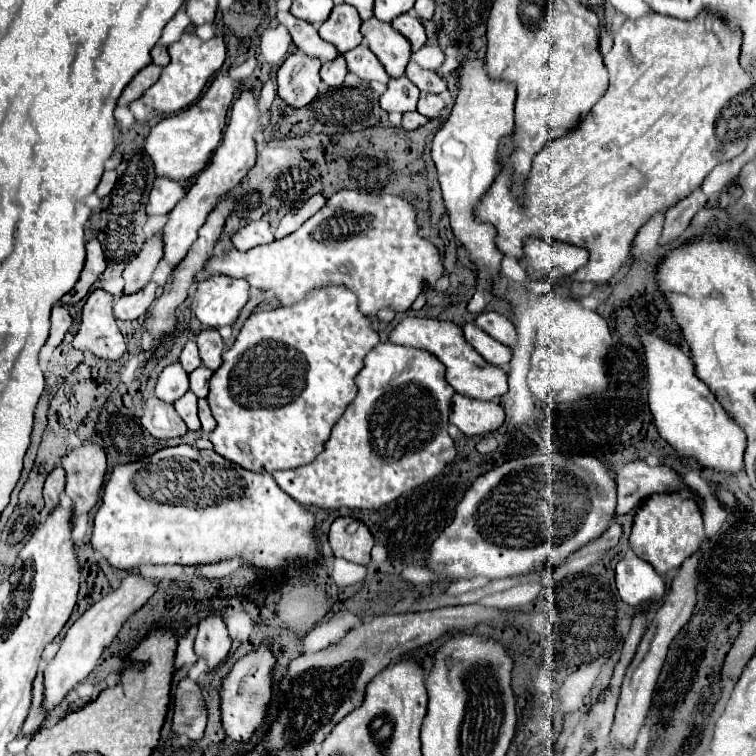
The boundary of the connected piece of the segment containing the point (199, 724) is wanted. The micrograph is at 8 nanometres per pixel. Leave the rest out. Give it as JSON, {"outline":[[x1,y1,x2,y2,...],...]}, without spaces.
{"outline":[[182,679,174,693,172,733,190,741,200,741,206,727,206,703,200,687,192,679]]}

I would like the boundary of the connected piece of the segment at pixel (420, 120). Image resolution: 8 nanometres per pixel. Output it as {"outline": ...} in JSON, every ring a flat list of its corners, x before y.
{"outline":[[412,111,412,113,404,113,404,119,402,119,402,127,404,129,418,129,422,125,426,125,430,119,420,115,418,111]]}

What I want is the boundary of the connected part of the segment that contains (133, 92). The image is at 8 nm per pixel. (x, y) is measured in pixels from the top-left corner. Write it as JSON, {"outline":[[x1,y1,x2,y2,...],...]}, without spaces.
{"outline":[[148,65,142,71,138,71,138,75,122,91,122,95,118,99,118,105,128,105,134,99,138,99,160,77,160,73,162,73,162,67,160,65]]}

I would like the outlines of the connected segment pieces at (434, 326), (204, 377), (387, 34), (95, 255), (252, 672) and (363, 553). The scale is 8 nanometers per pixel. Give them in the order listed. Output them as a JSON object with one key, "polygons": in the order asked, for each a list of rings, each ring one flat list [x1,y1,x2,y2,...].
{"polygons":[[[406,317,400,325,392,329,388,335,390,343,398,345,410,345,410,347,420,347,428,349,434,353,444,365,446,365,446,381,456,389,456,393,466,395,470,399,480,399,480,401,494,401,502,397,508,391,506,385,506,373,500,367,494,367,486,363,472,345,462,335,462,329,454,323,448,321,438,321,438,319,418,319,418,317]],[[204,365,198,367,198,369,194,369,194,371,190,373,190,391,192,391,196,397,204,399,204,397,208,395,208,381,210,381,210,377,212,377,212,371,206,369]],[[372,17,362,23,362,35,384,65,386,73,392,79,404,77,404,69,412,57,412,45,408,45,408,39,402,33,396,33,390,23]],[[94,237,94,239,90,239,86,243,86,263,84,263,82,275,80,275,78,283,74,285,74,289,62,297,62,303,76,303,76,301,80,301,90,291,94,281,104,273,104,269,106,269,104,253,102,253,100,241]],[[260,645,256,651,242,657,232,667,232,671,226,675,226,679,222,683,222,693,220,693,222,723,224,723,228,737,232,737,234,741,250,741,254,737,254,733,262,729,264,711,266,711,266,705,270,703,270,697,272,697,274,679,270,677,270,671,272,671,274,663,276,663,276,659,272,655,272,647]],[[352,517,334,519,328,541,336,557,344,557,360,565,368,563,370,549,374,545,374,537,370,529,360,519,352,519]]]}

